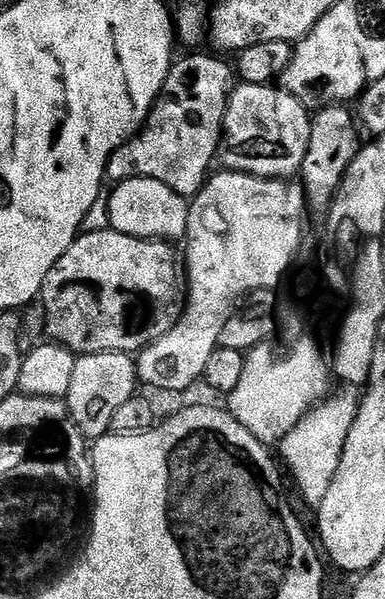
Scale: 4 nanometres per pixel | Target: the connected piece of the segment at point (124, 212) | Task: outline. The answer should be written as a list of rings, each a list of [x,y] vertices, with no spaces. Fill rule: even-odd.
[[[134,177],[118,182],[107,201],[110,228],[130,237],[149,237],[156,241],[170,242],[171,237],[182,238],[187,231],[188,198],[182,197],[173,187],[165,187],[157,179]]]

